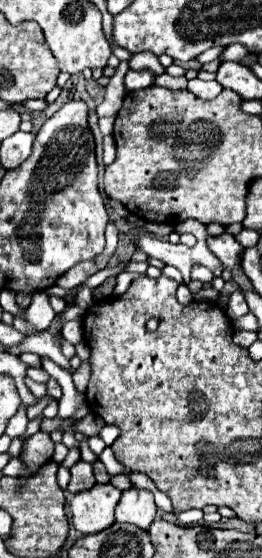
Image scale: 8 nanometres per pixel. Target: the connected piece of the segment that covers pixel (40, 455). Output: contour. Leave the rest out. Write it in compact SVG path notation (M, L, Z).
M36 432L24 446L24 454L22 454L22 462L26 462L30 466L30 470L24 476L34 474L42 464L46 464L52 458L54 452L54 442L50 440L50 434L46 432Z

